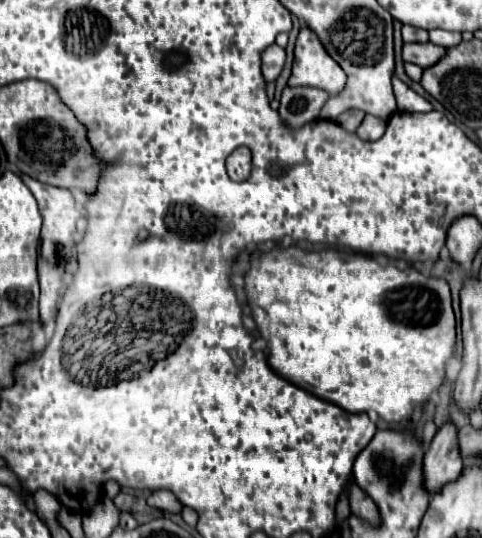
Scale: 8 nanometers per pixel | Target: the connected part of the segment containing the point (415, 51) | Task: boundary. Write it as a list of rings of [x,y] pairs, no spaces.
[[[427,42],[427,44],[405,44],[403,46],[403,60],[413,62],[421,68],[435,66],[445,54],[447,54],[445,48],[435,46],[431,42]]]

